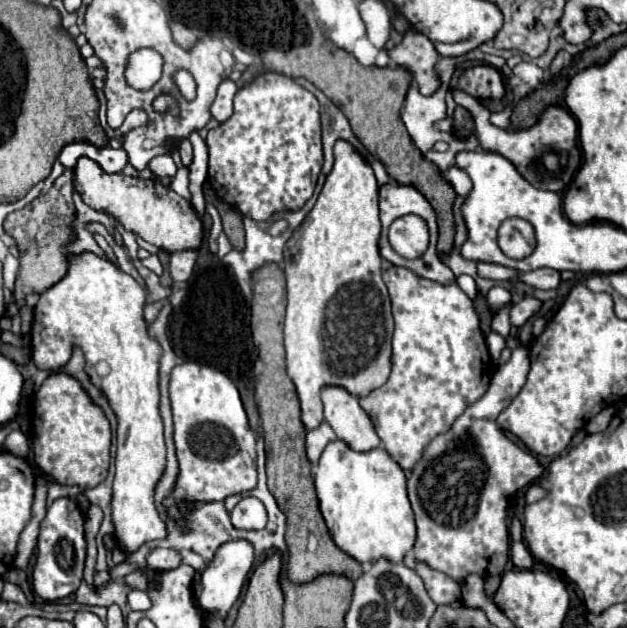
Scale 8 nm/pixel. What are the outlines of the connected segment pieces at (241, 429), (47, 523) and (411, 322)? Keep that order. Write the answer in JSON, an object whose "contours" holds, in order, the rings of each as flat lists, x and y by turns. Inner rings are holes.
{"contours":[[[183,362,171,370,169,382,169,396,171,396,171,410,173,410,173,440,179,460,179,474,175,480,173,492,163,500,163,506,169,516,179,516,179,524,183,524,181,512,177,512,177,502,219,502,227,496,235,496,247,490,253,490,257,484,257,466,255,466,255,434,249,428,247,414,243,402,239,398,237,386,219,370]],[[59,498,49,508,41,522,39,538,37,538,37,562,33,568,33,592,47,600,55,602,73,594,83,580,83,564,85,564,85,530,83,530,83,514,79,506,71,498]],[[391,266,383,274,385,274,385,286,389,290,393,318,395,318,391,374,381,388,361,398,359,404,371,418,381,438,381,446,403,470,411,470,415,466,415,460,419,460,419,456,423,454,423,448,437,434,447,432,447,428,451,428,455,418,469,404,473,404,487,392,489,352,487,352,485,338,479,330,479,318,475,314,473,302,457,286,457,282,439,284,439,282,415,276,409,268,399,268,399,266]]]}

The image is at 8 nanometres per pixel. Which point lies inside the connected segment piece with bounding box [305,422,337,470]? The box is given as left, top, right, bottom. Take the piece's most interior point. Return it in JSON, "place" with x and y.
{"place":[317,439]}

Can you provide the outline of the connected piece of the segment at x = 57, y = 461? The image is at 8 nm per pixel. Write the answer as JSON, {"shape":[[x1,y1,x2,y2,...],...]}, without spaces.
{"shape":[[51,374,35,394,35,464,45,476,63,486,93,488,105,480,109,470,111,428,101,408,83,392,81,384,63,374]]}

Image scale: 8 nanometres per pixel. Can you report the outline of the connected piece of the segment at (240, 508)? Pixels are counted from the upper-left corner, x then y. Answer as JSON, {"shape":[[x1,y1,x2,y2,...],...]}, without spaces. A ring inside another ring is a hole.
{"shape":[[241,498,231,512,231,522,237,530,261,530,267,524,267,510,257,498]]}

